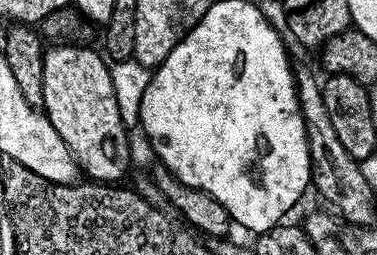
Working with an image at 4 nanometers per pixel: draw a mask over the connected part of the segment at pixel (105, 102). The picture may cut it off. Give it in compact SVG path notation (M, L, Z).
M71 42L57 43L45 51L42 111L79 164L79 171L89 181L120 182L128 172L130 132L124 127L122 114L118 114L118 98L114 98L114 82L110 82L109 61L92 48Z

